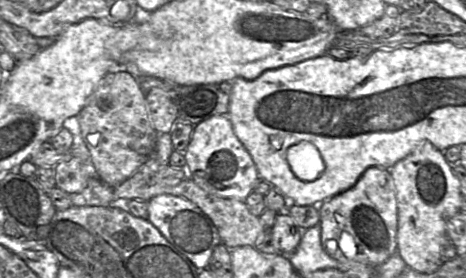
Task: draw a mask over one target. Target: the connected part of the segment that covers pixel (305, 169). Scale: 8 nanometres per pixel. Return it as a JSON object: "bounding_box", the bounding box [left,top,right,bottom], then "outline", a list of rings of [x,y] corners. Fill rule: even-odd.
{"bounding_box":[286,141,325,181],"outline":[[[308,141],[291,145],[287,150],[286,158],[294,175],[302,181],[318,179],[325,169],[319,150]]]}

